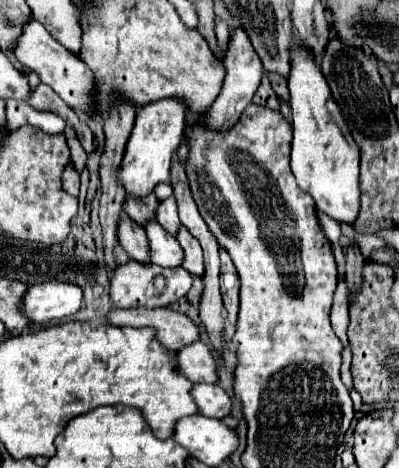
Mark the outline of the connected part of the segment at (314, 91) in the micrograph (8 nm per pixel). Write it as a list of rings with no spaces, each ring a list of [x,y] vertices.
[[[295,39],[291,43],[289,105],[293,113],[291,169],[299,187],[307,191],[329,217],[351,225],[359,211],[359,147],[351,137],[349,125],[331,95],[311,47]]]

